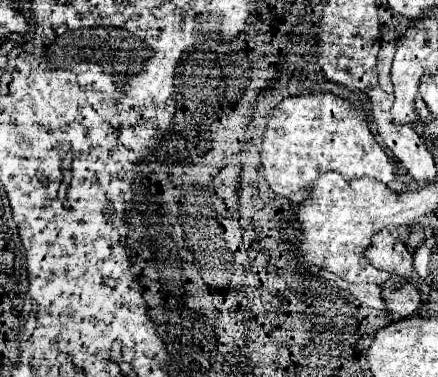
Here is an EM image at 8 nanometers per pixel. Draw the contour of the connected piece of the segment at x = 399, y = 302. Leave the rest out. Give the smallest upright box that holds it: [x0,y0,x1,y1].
[380,277,420,319]

